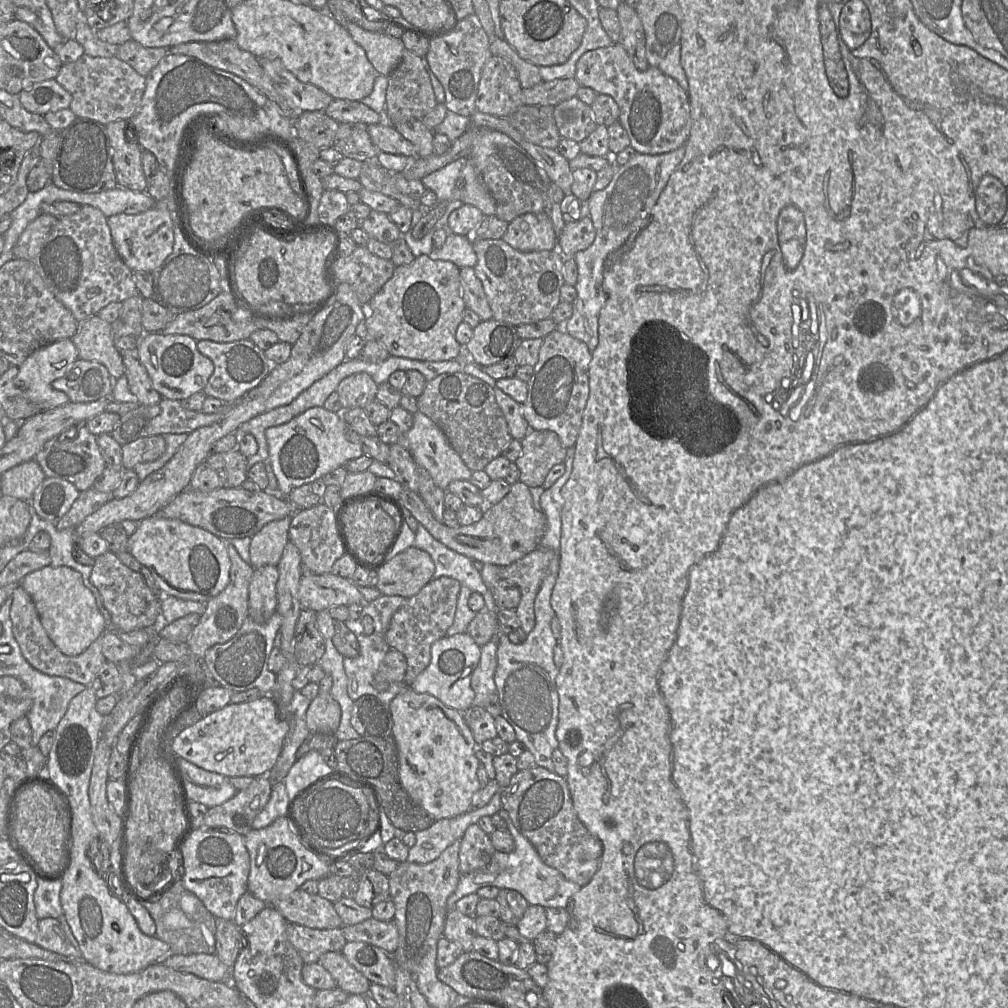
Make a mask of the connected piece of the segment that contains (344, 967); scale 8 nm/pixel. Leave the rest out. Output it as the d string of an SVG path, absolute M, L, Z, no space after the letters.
M327 952L318 962L334 978L337 988L350 994L367 995L371 982L356 970L341 952Z

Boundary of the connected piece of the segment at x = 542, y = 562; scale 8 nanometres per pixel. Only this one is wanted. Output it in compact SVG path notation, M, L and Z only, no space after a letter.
M539 546L516 562L500 568L500 579L513 580L520 588L521 599L516 614L527 634L535 626L534 601L552 556L552 550Z

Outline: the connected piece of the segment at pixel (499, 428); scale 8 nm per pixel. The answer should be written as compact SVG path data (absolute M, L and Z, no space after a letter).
M444 373L428 381L423 393L417 397L417 407L441 429L451 447L472 472L484 470L513 439L493 388L467 373Z

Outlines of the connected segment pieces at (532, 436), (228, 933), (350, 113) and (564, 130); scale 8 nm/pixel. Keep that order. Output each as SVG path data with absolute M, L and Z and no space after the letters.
M530 430L520 441L522 451L515 461L520 471L520 481L528 487L542 486L551 468L556 464L564 463L567 448L561 444L558 435L549 430Z
M216 918L215 943L215 954L227 967L232 969L240 951L245 946L241 927L232 920Z
M333 99L324 110L338 123L364 123L367 126L382 123L382 117L361 101Z
M577 96L554 106L554 118L562 138L580 143L597 127L592 109Z

